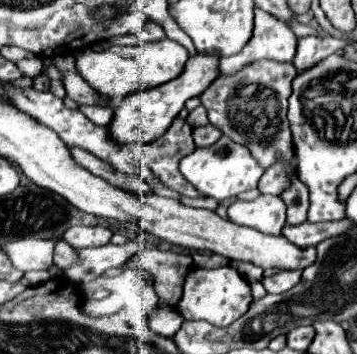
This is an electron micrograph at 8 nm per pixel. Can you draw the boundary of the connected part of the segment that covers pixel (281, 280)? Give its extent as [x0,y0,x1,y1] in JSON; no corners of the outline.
[261,271,301,293]

